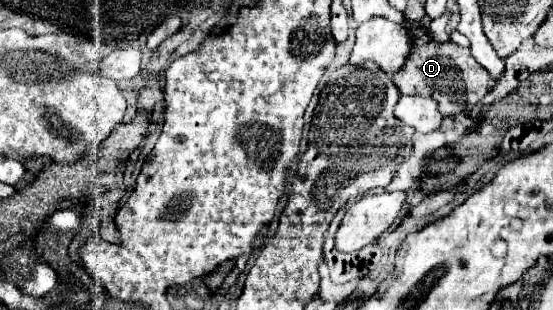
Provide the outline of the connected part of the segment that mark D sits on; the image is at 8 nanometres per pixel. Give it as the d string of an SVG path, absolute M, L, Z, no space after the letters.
M411 22L411 52L401 66L401 70L393 76L393 84L397 86L399 94L419 94L437 100L439 112L443 116L455 116L473 108L487 92L489 92L489 72L471 56L469 48L463 48L453 42L435 42L429 36L429 30L423 28L419 22Z

